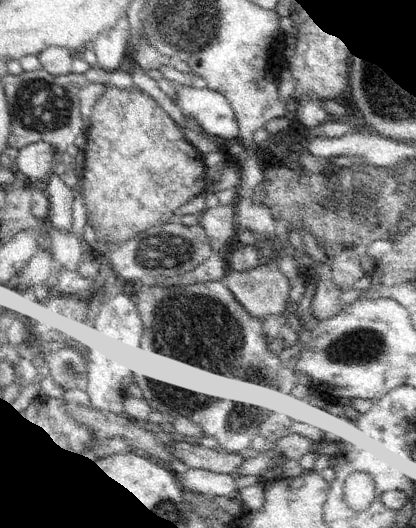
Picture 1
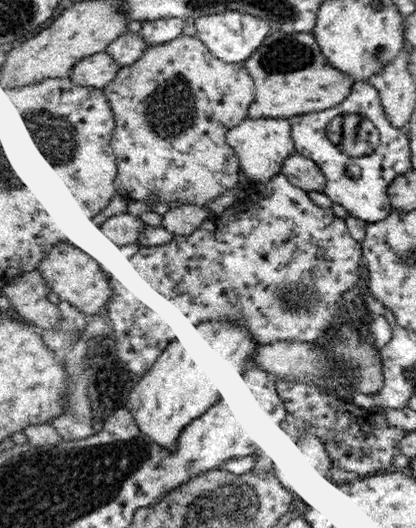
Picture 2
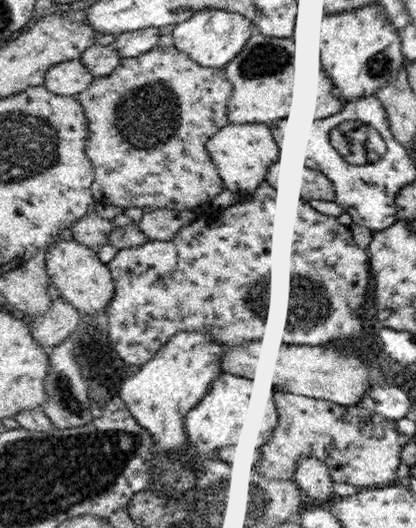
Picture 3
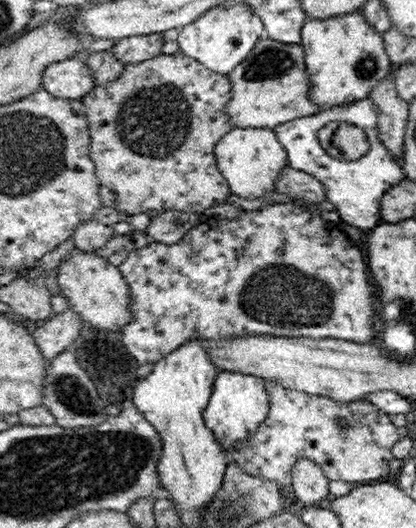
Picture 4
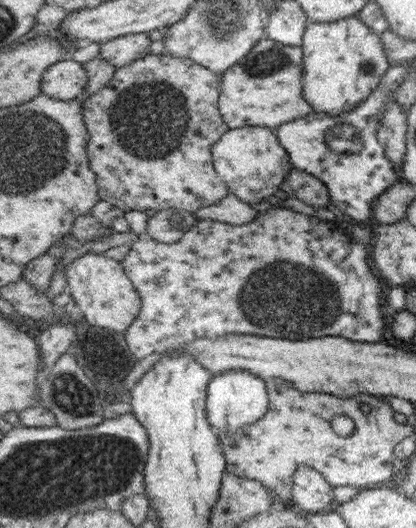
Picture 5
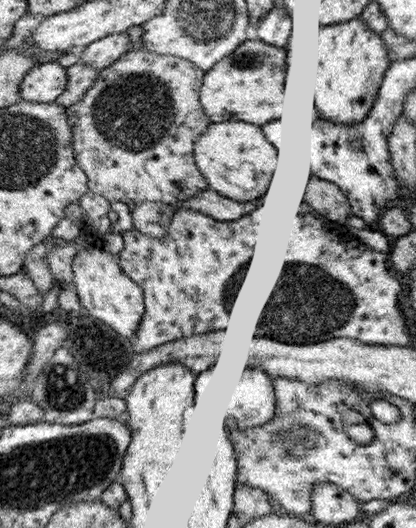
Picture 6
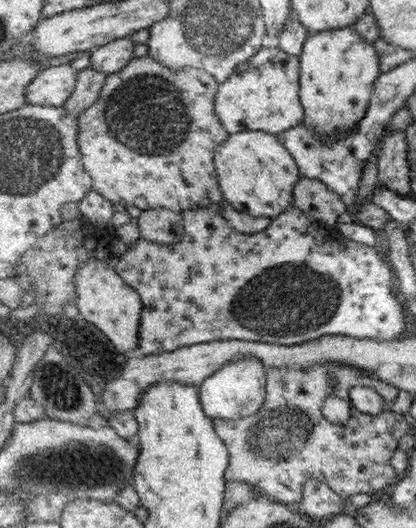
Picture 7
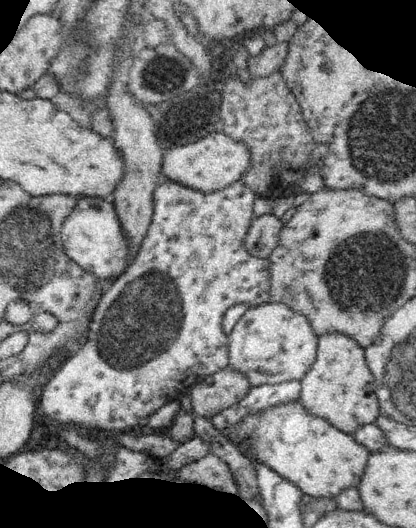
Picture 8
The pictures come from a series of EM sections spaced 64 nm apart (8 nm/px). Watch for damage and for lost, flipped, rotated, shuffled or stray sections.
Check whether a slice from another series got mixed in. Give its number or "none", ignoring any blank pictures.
1

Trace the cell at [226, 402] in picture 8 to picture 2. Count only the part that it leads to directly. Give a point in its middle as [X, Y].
[306, 175]

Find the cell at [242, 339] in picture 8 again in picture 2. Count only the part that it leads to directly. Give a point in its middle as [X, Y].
[262, 144]

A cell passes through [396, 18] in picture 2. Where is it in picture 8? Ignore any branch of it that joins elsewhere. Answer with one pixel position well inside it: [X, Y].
[309, 454]

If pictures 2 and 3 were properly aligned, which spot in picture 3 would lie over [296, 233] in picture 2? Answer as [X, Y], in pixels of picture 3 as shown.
[297, 241]

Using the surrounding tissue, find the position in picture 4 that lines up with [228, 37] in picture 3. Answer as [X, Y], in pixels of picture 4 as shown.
[238, 40]

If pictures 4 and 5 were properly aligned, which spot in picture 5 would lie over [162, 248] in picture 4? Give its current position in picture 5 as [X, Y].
[162, 247]

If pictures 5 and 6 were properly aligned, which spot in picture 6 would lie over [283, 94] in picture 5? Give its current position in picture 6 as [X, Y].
[269, 91]

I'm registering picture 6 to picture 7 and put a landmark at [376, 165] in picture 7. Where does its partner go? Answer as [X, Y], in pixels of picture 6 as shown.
[388, 169]

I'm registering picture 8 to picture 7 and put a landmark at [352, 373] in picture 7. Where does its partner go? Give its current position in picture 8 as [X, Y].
[38, 344]

